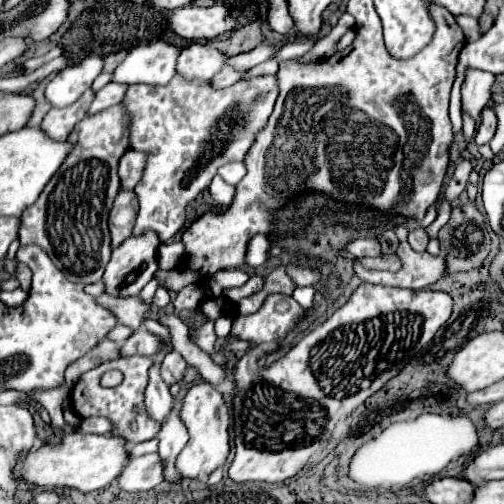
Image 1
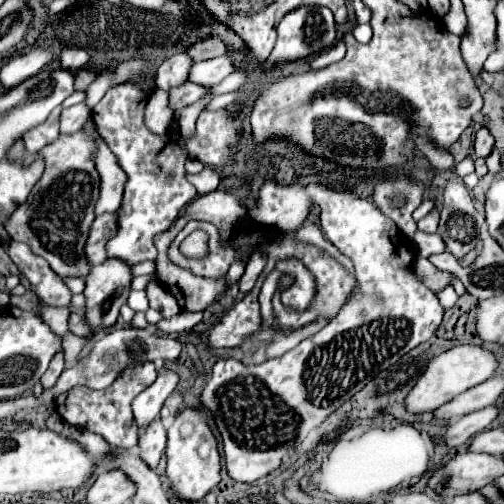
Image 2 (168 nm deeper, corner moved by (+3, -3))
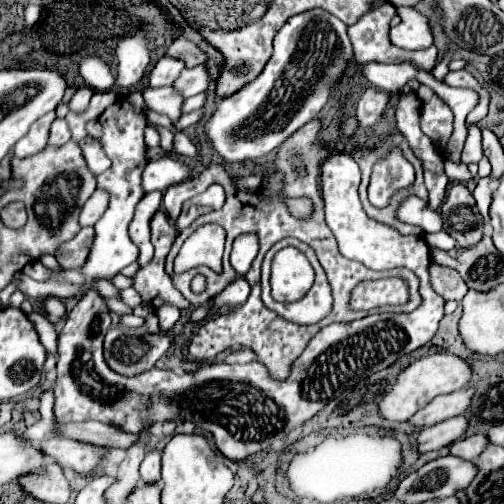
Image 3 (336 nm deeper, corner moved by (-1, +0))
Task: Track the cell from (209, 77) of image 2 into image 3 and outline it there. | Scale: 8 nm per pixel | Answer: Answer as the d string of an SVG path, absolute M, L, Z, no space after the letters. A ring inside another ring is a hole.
M203 63L203 65L191 67L191 69L183 69L183 73L177 77L177 81L173 85L177 89L181 89L185 97L191 97L201 91L207 91L209 83L211 83L211 79L207 73L207 65Z

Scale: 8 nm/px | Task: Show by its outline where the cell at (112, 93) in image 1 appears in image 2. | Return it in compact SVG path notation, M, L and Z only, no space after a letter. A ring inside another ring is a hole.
M85 102L77 104L77 106L71 106L71 108L65 108L61 112L61 134L75 134L83 128L87 116L91 114L91 110L87 108Z

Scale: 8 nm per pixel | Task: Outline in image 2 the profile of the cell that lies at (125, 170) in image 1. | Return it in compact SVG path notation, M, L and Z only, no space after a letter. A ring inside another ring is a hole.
M105 142L99 144L95 154L95 168L101 178L99 186L99 200L95 204L95 214L115 212L123 200L123 184L127 180L125 172L119 168L115 154L111 154Z

